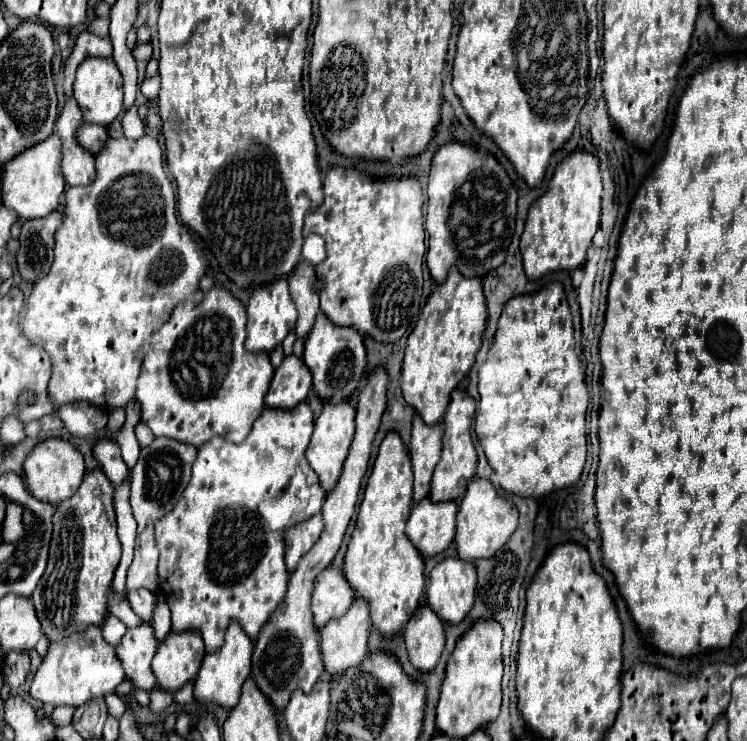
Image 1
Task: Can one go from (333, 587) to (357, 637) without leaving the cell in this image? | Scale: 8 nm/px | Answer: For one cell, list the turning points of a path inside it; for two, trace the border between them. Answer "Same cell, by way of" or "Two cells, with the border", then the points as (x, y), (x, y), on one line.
Two cells, with the border (319, 629), (328, 624), (329, 620), (343, 616), (356, 597)

